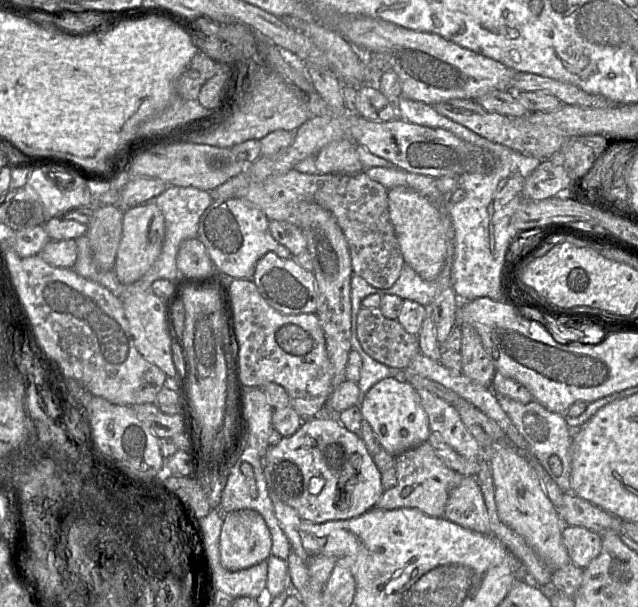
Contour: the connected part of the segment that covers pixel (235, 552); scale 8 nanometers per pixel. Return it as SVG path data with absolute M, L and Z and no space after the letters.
M241 509L225 514L219 537L220 563L224 569L238 571L267 560L272 555L271 547L271 533L259 512Z

